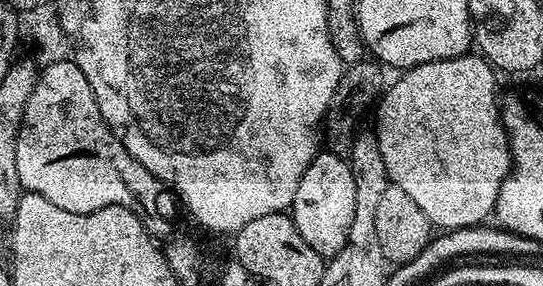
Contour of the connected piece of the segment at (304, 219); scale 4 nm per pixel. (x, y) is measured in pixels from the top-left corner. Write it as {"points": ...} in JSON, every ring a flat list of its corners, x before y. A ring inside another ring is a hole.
{"points":[[326,149,320,150,309,169,305,169,301,185,297,185,297,197,293,197,289,214,297,225,297,233,301,233,305,242,317,249,325,261,332,260,346,247,353,223,355,196,353,173,348,160,332,155]]}

